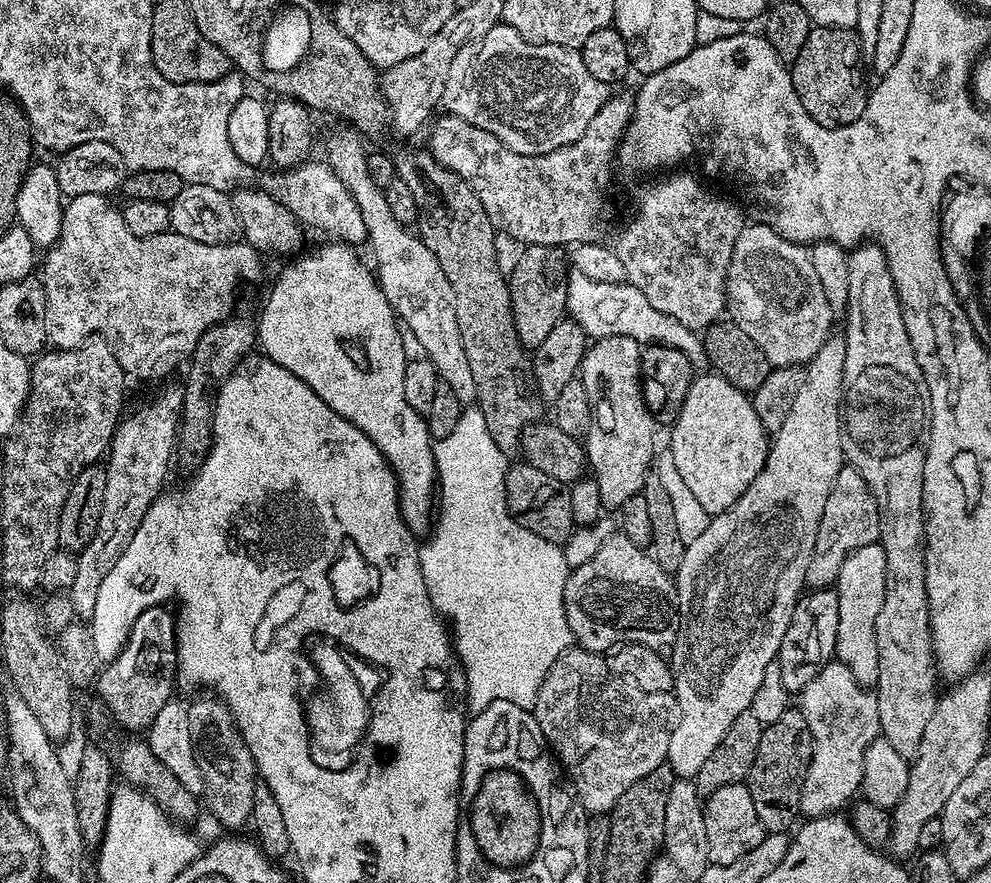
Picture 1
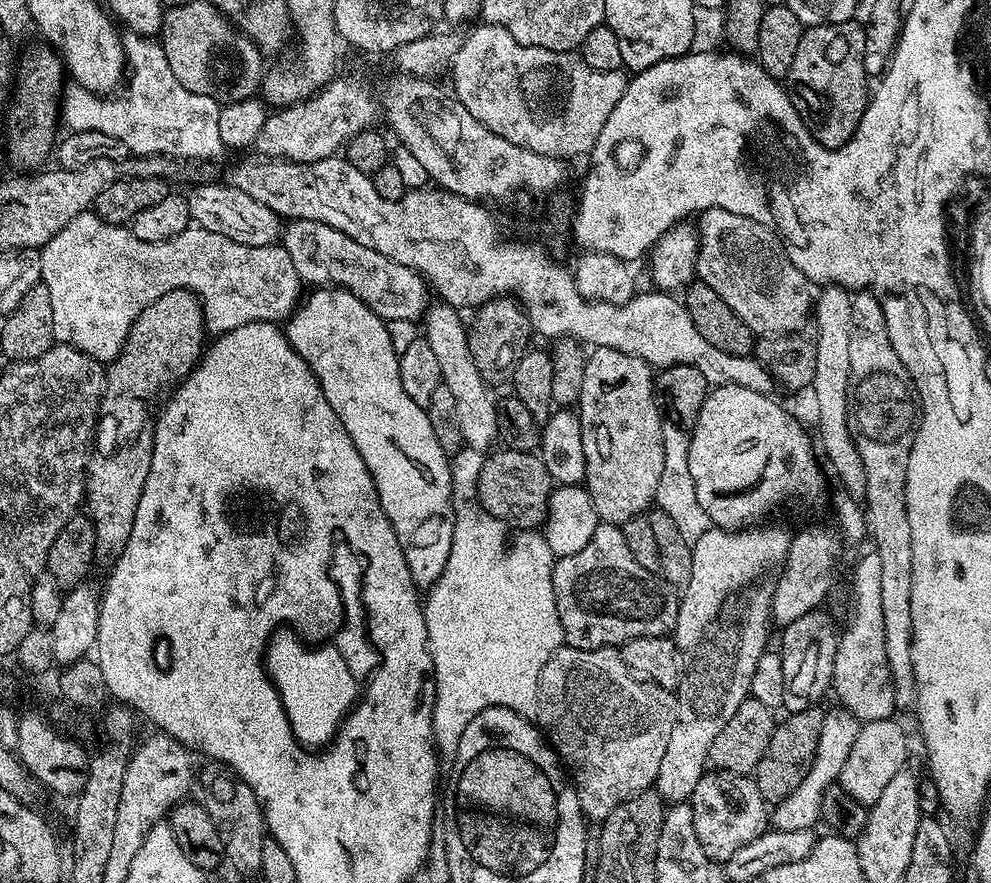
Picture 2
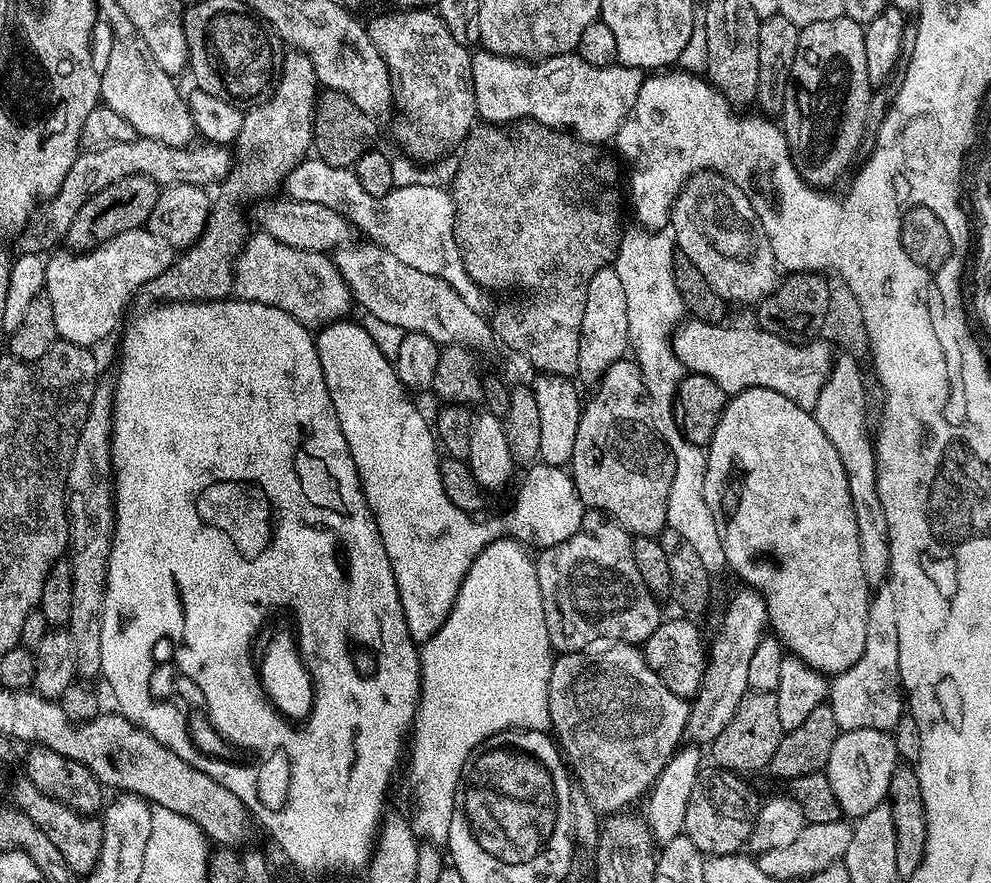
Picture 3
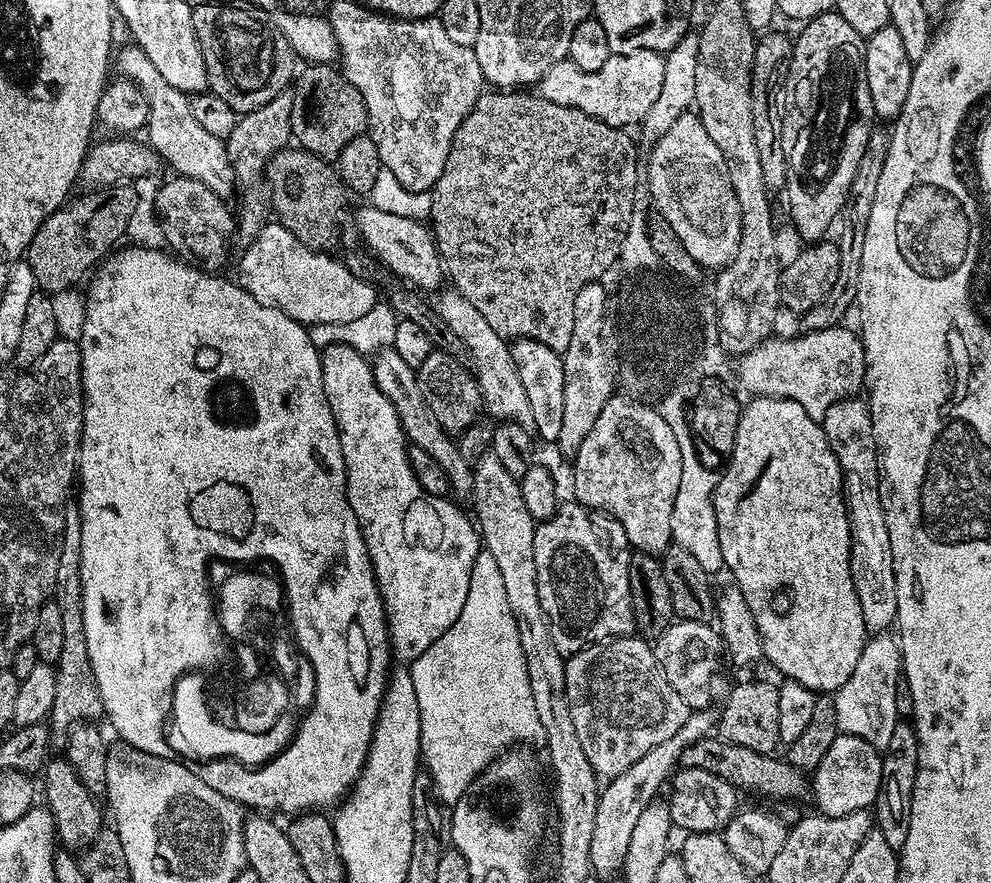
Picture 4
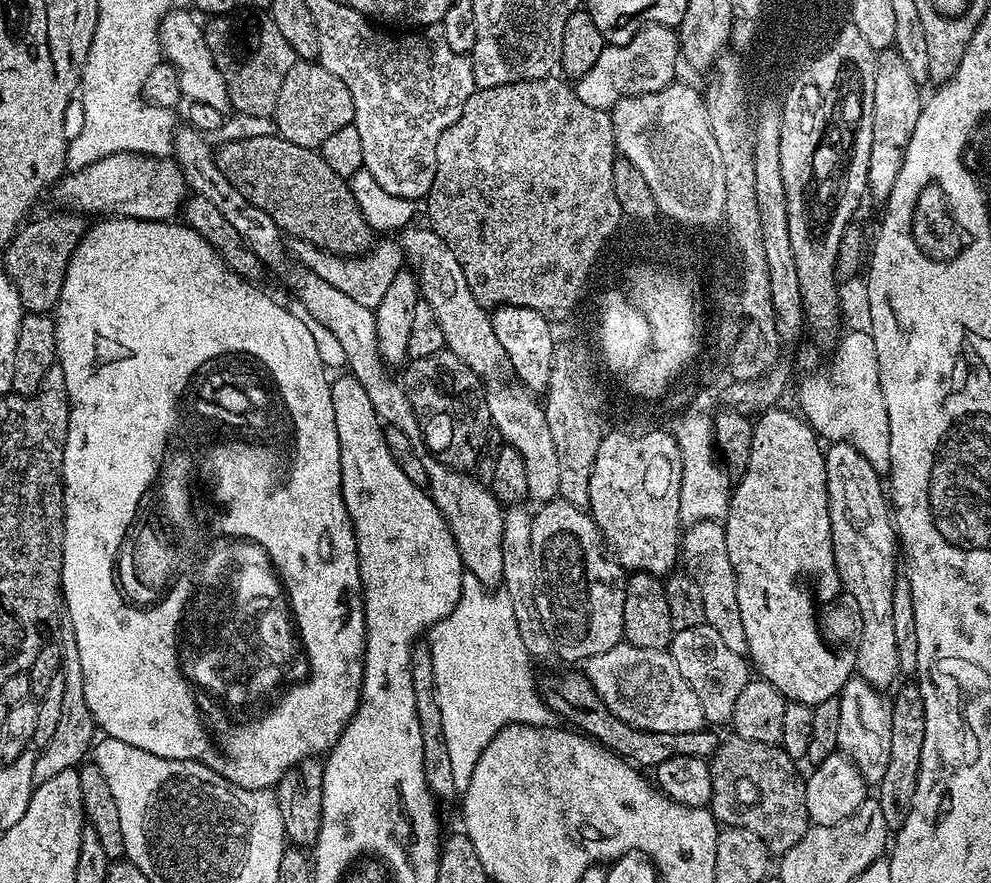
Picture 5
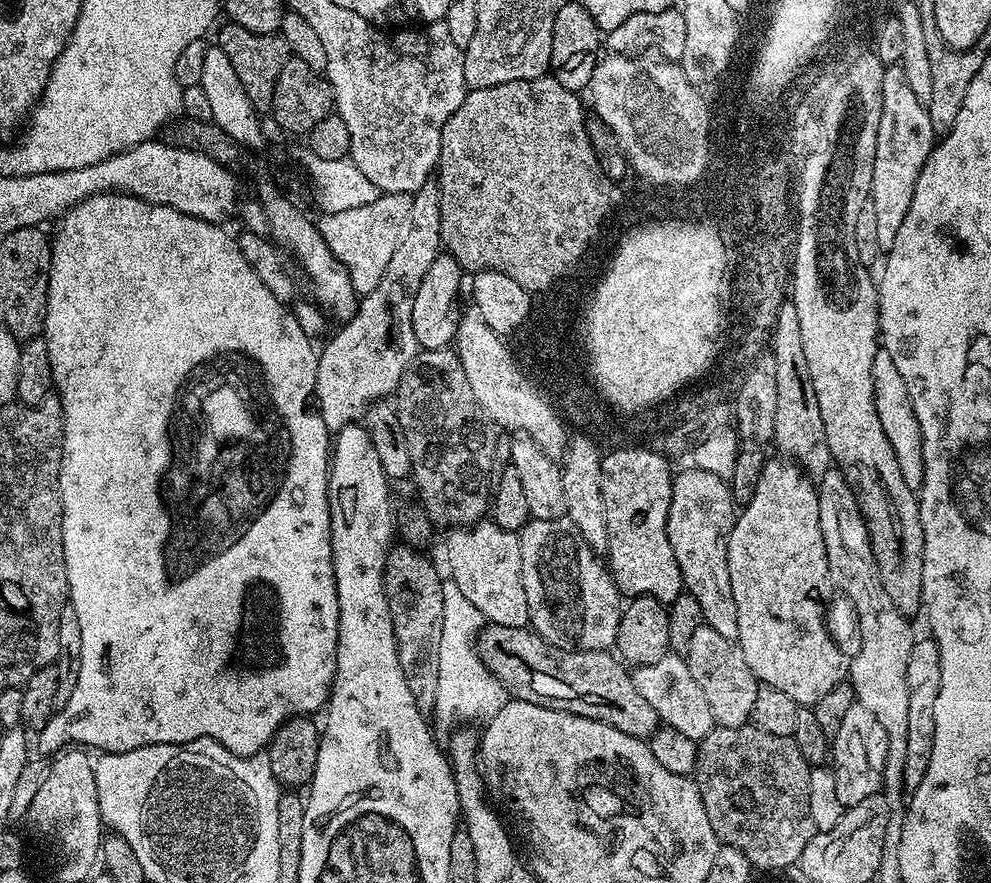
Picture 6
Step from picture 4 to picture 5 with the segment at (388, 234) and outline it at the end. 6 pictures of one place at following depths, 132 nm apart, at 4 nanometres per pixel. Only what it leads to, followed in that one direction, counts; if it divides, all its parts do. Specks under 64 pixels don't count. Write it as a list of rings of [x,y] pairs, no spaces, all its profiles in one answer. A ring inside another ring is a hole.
[[[409,226],[399,233],[398,243],[403,249],[411,271],[415,272],[420,284],[422,299],[434,310],[434,318],[438,318],[438,326],[442,326],[442,334],[447,351],[454,353],[466,366],[475,370],[476,375],[487,378],[495,368],[504,368],[506,361],[504,351],[494,338],[494,326],[489,309],[474,298],[474,290],[466,283],[466,274],[462,274],[462,266],[458,266],[458,258],[454,258],[454,250],[442,242],[442,238],[431,227],[416,228]]]

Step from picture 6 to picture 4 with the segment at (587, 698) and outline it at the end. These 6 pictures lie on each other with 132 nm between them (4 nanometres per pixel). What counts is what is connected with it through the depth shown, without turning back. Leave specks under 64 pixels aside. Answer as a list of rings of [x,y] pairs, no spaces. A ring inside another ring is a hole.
[[[709,734],[703,740],[694,742],[690,746],[686,746],[686,750],[682,750],[680,755],[680,768],[693,768],[694,770],[710,770],[710,774],[718,774],[718,778],[722,778],[726,782],[730,782],[732,787],[744,792],[758,792],[762,796],[770,796],[774,800],[796,800],[800,795],[806,792],[806,776],[805,773],[799,772],[793,764],[789,764],[787,759],[781,758],[779,755],[769,754],[767,752],[755,752],[746,746],[738,746],[723,738],[717,738],[715,735]]]

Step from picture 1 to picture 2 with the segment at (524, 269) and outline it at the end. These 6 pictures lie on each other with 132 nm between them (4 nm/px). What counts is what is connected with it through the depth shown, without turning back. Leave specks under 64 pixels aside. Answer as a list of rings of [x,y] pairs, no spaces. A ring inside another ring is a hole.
[[[497,296],[494,300],[487,300],[479,305],[476,317],[472,324],[467,325],[470,354],[478,366],[478,370],[488,381],[489,385],[496,386],[506,374],[511,374],[516,368],[518,354],[529,351],[528,339],[533,339],[532,323],[527,312],[524,311],[519,300],[511,296]]]

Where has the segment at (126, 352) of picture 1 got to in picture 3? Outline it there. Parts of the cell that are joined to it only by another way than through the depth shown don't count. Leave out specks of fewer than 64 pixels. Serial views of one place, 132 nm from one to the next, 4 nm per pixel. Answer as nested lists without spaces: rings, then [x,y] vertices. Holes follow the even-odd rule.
[[[147,227],[111,236],[105,244],[79,254],[72,250],[53,251],[47,257],[44,292],[50,298],[50,306],[54,306],[57,337],[71,344],[96,346],[119,326],[120,315],[132,295],[149,284],[169,259],[169,249]],[[261,231],[249,235],[244,251],[235,260],[232,286],[239,299],[274,306],[279,312],[293,316],[299,324],[309,330],[319,329],[323,325],[332,324],[335,320],[343,320],[351,313],[348,311],[354,308],[352,292],[337,270],[335,259],[324,252],[311,252],[288,246],[286,242],[280,242],[278,238],[270,238]]]

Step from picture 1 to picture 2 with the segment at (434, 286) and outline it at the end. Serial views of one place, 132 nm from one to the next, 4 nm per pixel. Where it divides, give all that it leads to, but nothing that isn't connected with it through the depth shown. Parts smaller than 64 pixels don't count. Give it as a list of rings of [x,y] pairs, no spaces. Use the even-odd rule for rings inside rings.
[[[433,303],[422,317],[422,339],[430,342],[438,367],[442,370],[442,382],[454,394],[454,402],[458,402],[458,426],[462,426],[465,445],[488,450],[493,447],[492,443],[497,443],[502,417],[497,397],[492,397],[493,389],[470,354],[468,329],[465,321],[460,321],[460,316],[461,313],[450,304]]]

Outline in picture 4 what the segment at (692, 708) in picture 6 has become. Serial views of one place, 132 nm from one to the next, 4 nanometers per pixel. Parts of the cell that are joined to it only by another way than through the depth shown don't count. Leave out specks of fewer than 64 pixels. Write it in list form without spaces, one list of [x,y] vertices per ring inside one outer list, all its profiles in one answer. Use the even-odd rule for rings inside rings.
[[[617,638],[603,647],[589,646],[581,652],[571,653],[564,661],[566,676],[566,702],[570,718],[574,720],[574,734],[582,742],[582,751],[601,781],[613,780],[622,770],[630,770],[646,750],[654,750],[658,742],[666,742],[686,722],[690,709],[666,682],[666,674],[656,661],[653,645],[644,638]]]

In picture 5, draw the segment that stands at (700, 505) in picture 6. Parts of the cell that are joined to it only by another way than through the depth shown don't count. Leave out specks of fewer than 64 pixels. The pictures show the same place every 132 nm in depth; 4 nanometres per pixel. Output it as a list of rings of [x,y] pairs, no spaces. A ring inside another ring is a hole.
[[[703,520],[689,524],[683,529],[680,541],[683,571],[698,582],[702,594],[702,603],[706,609],[704,623],[722,637],[722,642],[734,654],[747,657],[746,630],[742,626],[742,610],[738,610],[738,586],[734,566],[730,566],[730,550],[726,550],[723,523],[714,520]]]

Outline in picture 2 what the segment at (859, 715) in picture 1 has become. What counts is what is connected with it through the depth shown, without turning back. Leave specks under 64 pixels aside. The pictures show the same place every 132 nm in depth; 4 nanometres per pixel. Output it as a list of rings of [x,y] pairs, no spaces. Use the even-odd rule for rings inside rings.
[[[833,706],[827,709],[822,718],[822,734],[818,734],[818,750],[814,754],[814,762],[810,762],[810,774],[802,778],[802,786],[790,794],[781,804],[775,805],[770,812],[770,824],[778,830],[806,830],[815,829],[821,819],[822,794],[830,785],[839,781],[842,766],[846,764],[846,757],[850,754],[850,746],[854,746],[854,738],[858,738],[861,721],[854,719],[846,709]]]

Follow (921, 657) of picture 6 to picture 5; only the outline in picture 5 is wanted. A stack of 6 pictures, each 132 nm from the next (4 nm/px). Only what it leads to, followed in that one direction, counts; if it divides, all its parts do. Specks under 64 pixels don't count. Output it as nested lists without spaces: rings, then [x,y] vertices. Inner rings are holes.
[[[901,683],[895,689],[896,697],[890,700],[890,762],[878,785],[878,799],[882,814],[886,814],[886,826],[890,830],[899,830],[906,822],[906,814],[910,814],[922,762],[922,738],[926,738],[926,706],[922,702],[919,683],[911,683]]]

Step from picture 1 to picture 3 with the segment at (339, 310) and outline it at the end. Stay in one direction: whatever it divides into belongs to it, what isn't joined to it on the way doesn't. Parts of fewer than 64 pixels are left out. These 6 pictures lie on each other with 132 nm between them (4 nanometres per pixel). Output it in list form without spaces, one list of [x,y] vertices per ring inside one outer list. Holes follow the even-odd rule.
[[[352,318],[335,320],[332,324],[323,325],[314,339],[322,362],[322,374],[326,378],[326,390],[330,390],[334,414],[338,414],[338,426],[342,426],[342,438],[346,438],[347,451],[354,458],[364,497],[376,519],[378,534],[382,534],[382,546],[386,546],[386,554],[394,570],[394,582],[398,586],[406,626],[413,640],[429,640],[442,622],[446,622],[472,559],[492,539],[485,528],[476,525],[469,513],[454,506],[446,494],[440,473],[442,456],[433,425],[429,417],[427,420],[416,409],[409,389],[398,378],[395,363],[382,354],[363,323],[356,321],[355,324]]]

